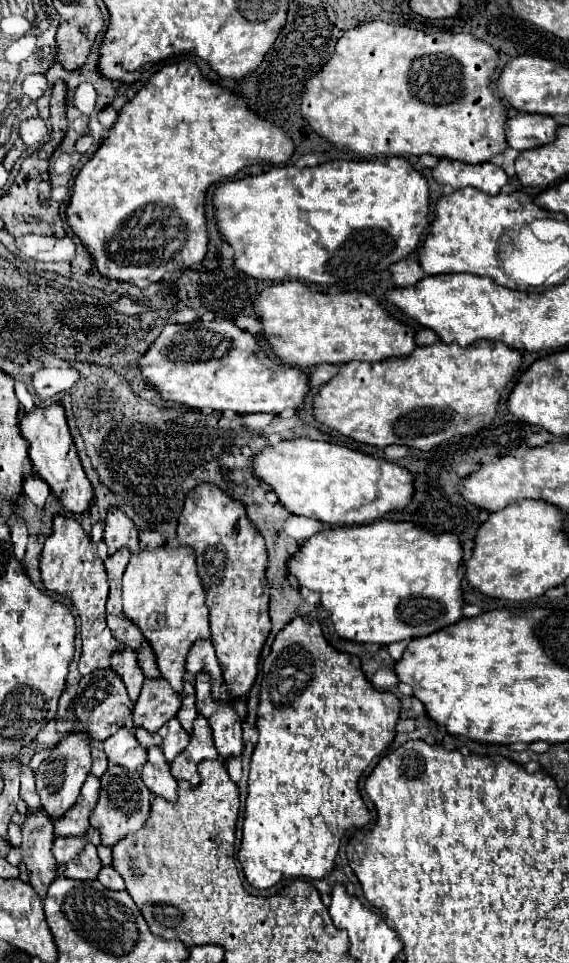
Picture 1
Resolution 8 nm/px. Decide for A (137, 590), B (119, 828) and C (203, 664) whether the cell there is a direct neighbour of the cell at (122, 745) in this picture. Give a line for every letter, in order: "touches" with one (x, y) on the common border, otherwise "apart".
A: apart
B: touches (124, 767)
C: apart

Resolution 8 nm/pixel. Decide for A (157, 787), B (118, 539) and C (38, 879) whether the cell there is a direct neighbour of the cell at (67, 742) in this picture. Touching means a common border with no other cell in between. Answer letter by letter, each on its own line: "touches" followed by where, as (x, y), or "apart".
A: apart
B: apart
C: touches (46, 814)

